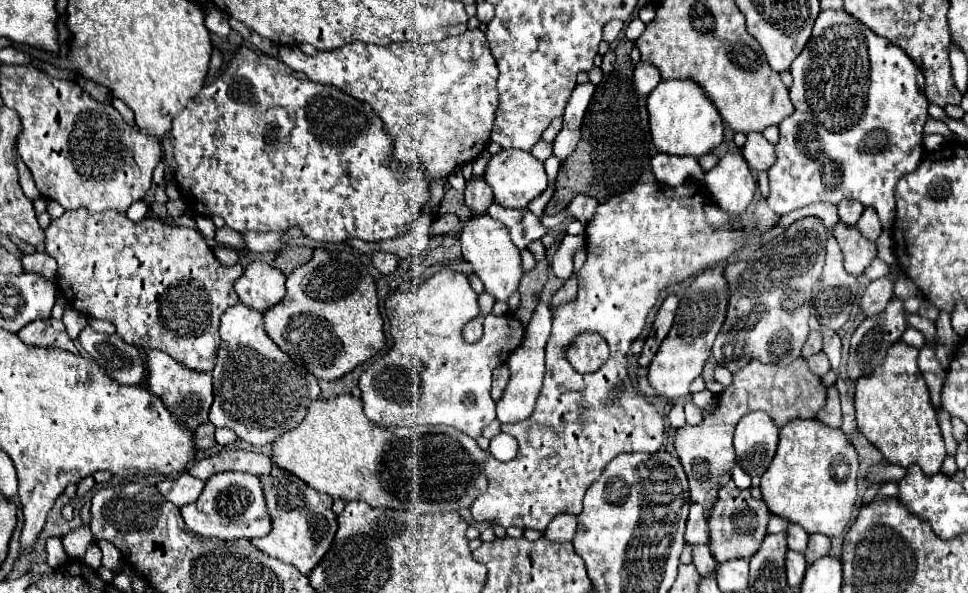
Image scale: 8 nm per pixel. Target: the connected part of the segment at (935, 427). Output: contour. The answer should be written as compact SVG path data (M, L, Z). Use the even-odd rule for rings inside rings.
M903 341L889 347L883 365L855 385L855 417L859 431L873 443L889 463L909 467L917 463L927 475L941 471L945 441L931 405L929 387L917 365L919 349Z

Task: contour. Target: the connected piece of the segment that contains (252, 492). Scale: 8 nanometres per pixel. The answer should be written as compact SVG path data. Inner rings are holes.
M217 473L205 481L199 499L181 509L181 517L193 533L215 539L253 539L265 537L271 531L269 513L263 499L261 483L249 473Z

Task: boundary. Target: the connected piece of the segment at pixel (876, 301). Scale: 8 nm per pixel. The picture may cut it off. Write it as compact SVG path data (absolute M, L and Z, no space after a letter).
M887 277L871 281L867 285L863 297L859 299L859 309L861 309L863 317L865 319L877 317L887 307L891 297L893 297L893 281L889 281Z

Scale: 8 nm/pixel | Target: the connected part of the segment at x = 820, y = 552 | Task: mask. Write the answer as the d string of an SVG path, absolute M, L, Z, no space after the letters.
M811 535L809 545L807 545L807 553L805 553L807 563L813 563L813 561L829 555L829 547L831 547L831 541L827 535Z

